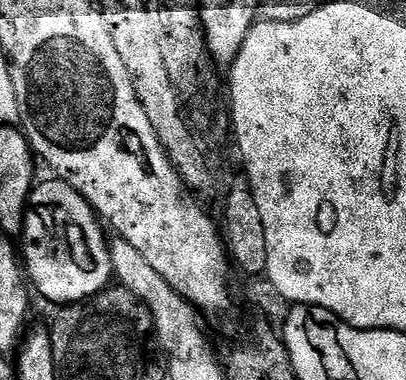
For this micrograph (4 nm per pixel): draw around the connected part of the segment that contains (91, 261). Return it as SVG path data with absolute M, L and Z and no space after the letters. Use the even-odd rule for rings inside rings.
M64 180L36 183L23 214L21 264L28 281L54 306L77 304L102 292L112 283L111 249L103 241L100 221L91 203Z

